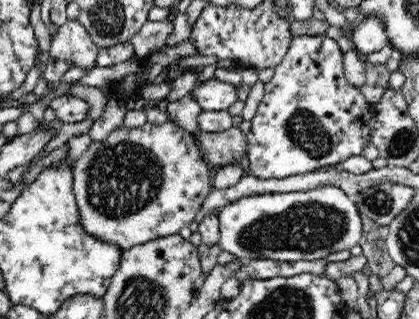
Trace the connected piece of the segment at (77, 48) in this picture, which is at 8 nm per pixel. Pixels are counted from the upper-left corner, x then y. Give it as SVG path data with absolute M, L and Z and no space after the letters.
M74 20L60 26L52 37L50 56L66 62L70 67L83 67L87 73L96 66L98 51L84 25Z

